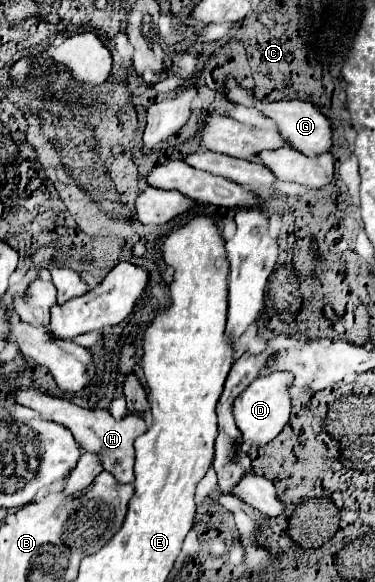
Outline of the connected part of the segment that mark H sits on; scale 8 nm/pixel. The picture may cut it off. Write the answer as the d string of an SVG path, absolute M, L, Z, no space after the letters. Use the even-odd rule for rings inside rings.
M36 389L16 391L16 401L20 405L36 409L36 411L44 413L48 419L68 427L72 431L74 439L84 447L84 451L88 451L92 455L98 455L104 471L112 473L118 481L122 481L122 483L132 483L134 481L134 461L136 461L134 439L142 433L146 433L146 429L148 429L148 425L144 423L144 419L140 415L130 413L122 419L114 419L108 409L84 409L84 407L78 407L78 405L66 401L66 399L40 393Z

